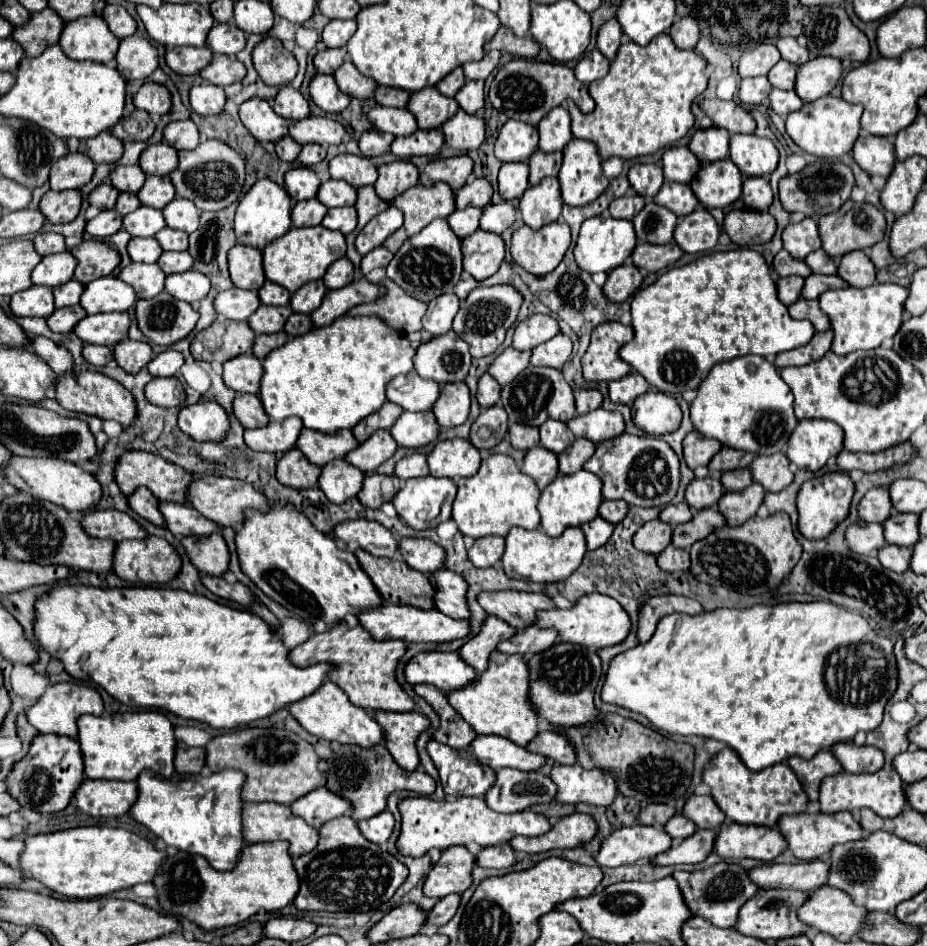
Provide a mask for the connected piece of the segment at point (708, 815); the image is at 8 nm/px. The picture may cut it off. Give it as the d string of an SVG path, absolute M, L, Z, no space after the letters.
M692 795L686 801L682 815L692 819L698 829L716 829L726 821L724 813L718 813L718 805L714 803L714 799L702 795Z

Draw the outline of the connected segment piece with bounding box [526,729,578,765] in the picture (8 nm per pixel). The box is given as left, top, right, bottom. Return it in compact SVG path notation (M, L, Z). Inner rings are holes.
M556 729L538 733L534 741L530 741L530 745L526 747L532 753L540 753L548 759L558 761L560 765L574 765L576 759L576 751L572 749L572 741L568 741L562 733L558 733Z

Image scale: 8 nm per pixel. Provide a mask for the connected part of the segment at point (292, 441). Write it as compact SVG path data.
M288 417L284 421L270 421L268 427L262 429L246 429L244 431L244 443L252 449L252 451L272 451L272 453L286 453L296 445L296 437L302 431L302 421L298 417Z

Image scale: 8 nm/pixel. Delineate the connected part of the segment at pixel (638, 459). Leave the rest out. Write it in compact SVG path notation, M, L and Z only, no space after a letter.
M622 433L620 437L596 445L596 453L584 463L584 469L602 479L604 499L624 499L638 507L664 507L672 501L680 483L680 461L672 447L658 437L638 437Z

